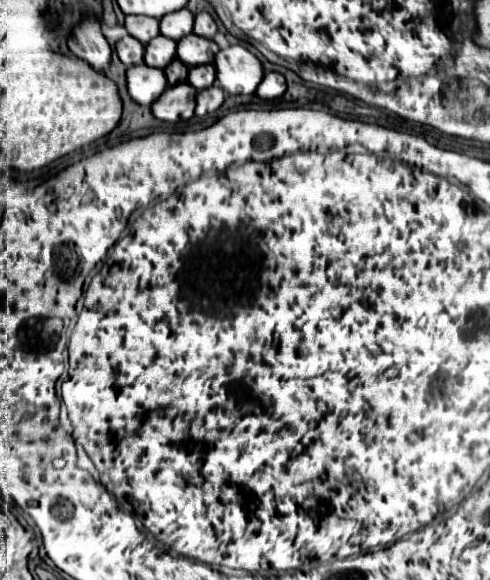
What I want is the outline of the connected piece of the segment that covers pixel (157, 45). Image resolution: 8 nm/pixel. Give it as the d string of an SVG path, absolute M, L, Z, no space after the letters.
M164 36L152 40L144 52L144 64L150 68L164 70L174 58L176 58L176 42Z

